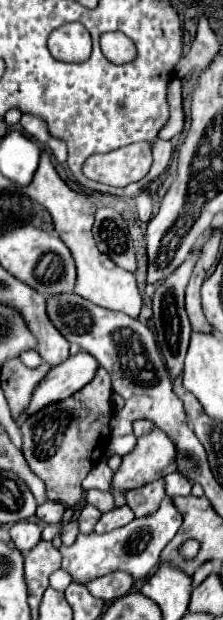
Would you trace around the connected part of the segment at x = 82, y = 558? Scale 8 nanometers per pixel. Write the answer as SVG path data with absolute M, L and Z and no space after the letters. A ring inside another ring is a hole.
M165 497L161 501L159 511L149 517L133 519L129 525L125 525L117 531L103 533L103 535L79 533L73 545L61 545L61 549L59 549L63 555L61 569L67 571L75 583L81 583L81 585L85 585L97 577L103 577L107 573L113 573L113 571L125 571L135 581L143 579L159 563L161 549L175 537L177 529L181 527L181 521L183 521L183 517L171 503L171 497Z

